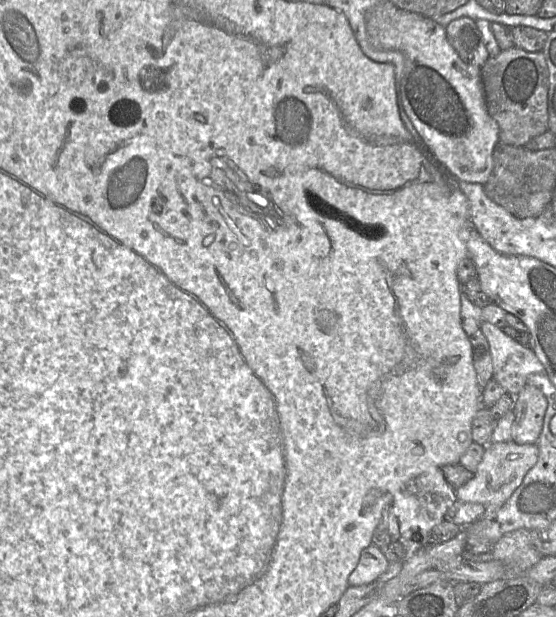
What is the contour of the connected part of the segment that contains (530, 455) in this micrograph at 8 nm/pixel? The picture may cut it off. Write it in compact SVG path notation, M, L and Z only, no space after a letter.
M513 441L490 443L473 478L456 489L456 499L486 505L503 505L521 485L527 472L538 460L537 444L519 445Z

